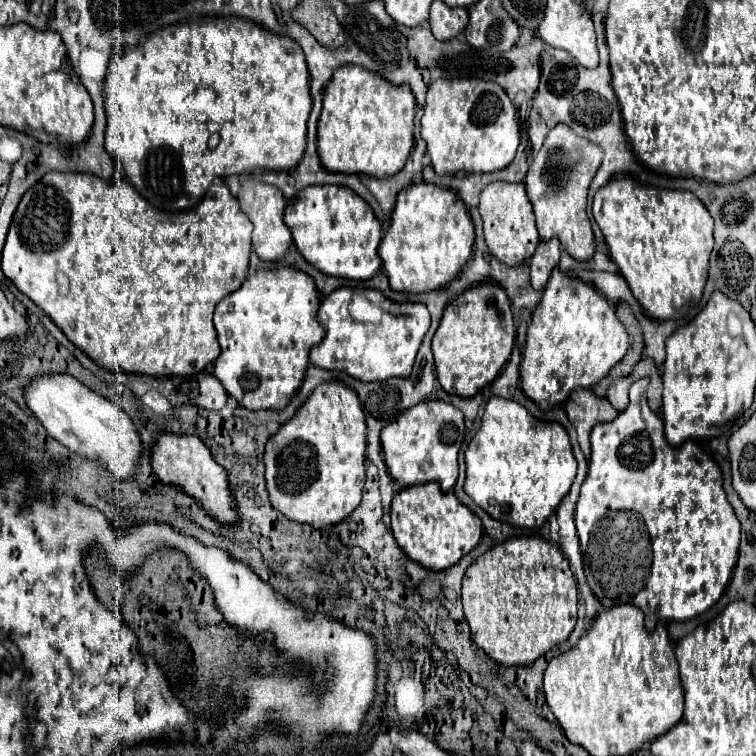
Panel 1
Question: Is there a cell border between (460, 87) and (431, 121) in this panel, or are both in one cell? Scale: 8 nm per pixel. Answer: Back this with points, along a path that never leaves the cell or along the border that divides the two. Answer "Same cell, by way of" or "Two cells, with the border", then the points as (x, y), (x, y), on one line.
Same cell, by way of (438, 109)

